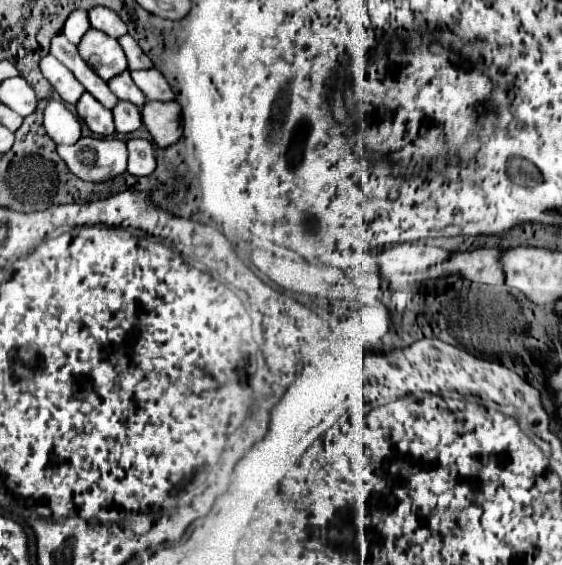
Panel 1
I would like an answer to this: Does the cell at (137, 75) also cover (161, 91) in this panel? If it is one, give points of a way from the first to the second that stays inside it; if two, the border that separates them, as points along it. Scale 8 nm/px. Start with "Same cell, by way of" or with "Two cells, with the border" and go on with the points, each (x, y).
Same cell, by way of (149, 85)

